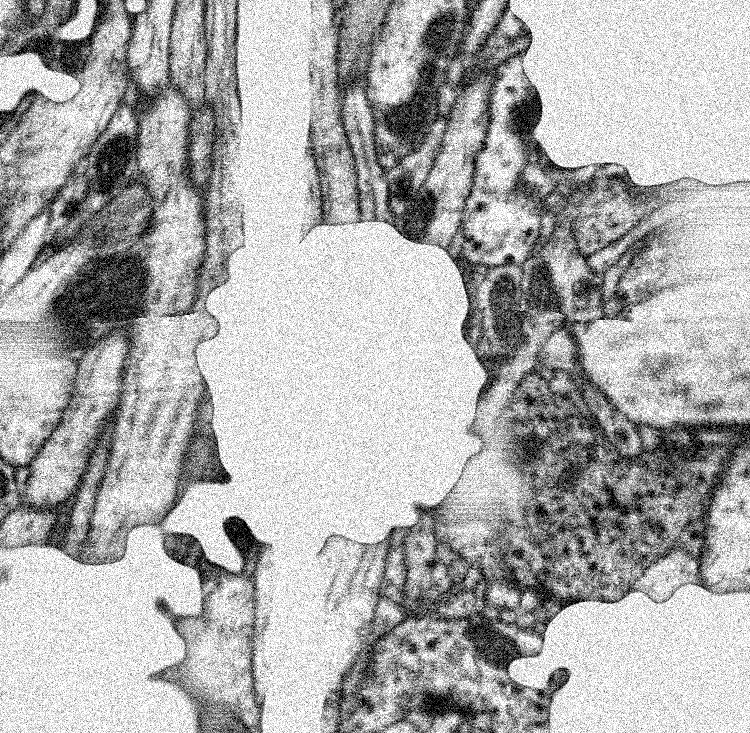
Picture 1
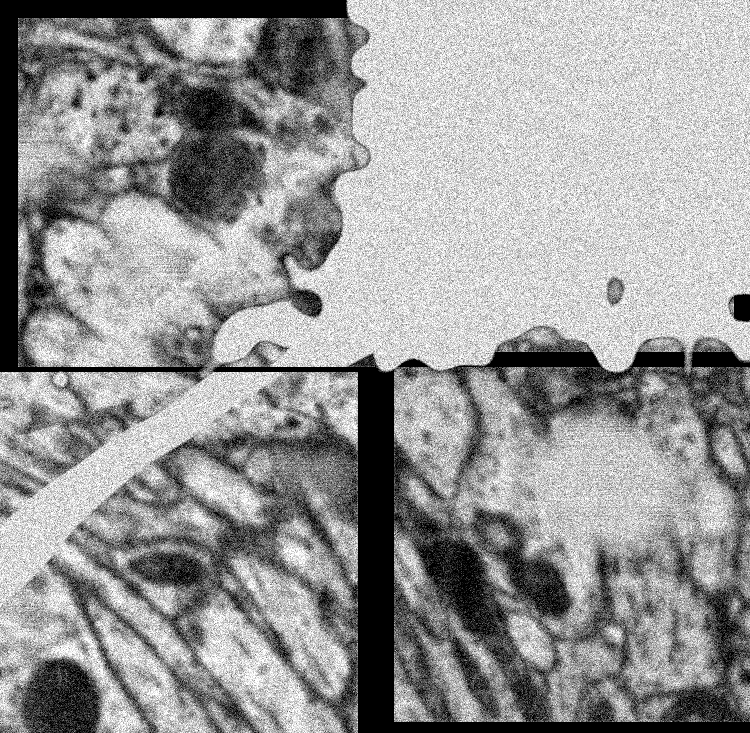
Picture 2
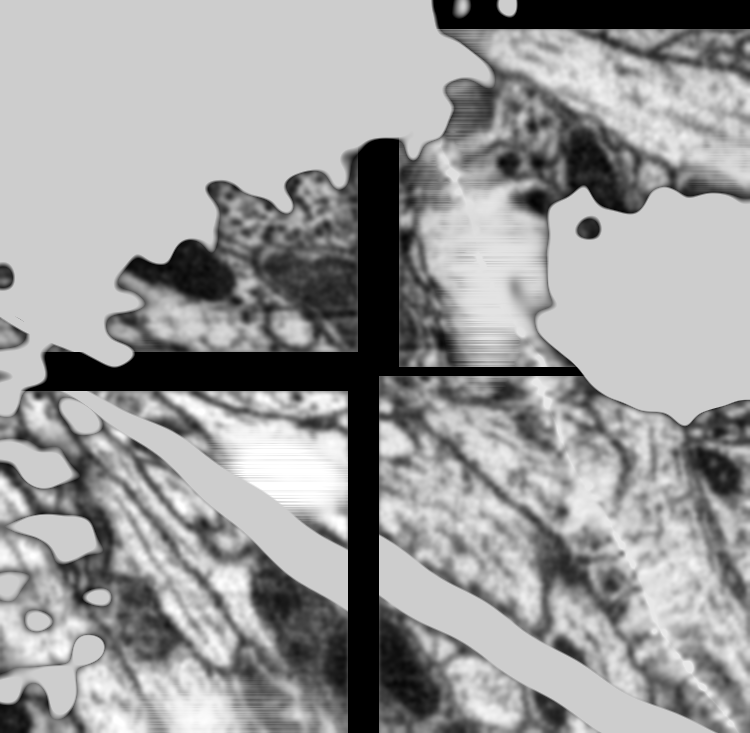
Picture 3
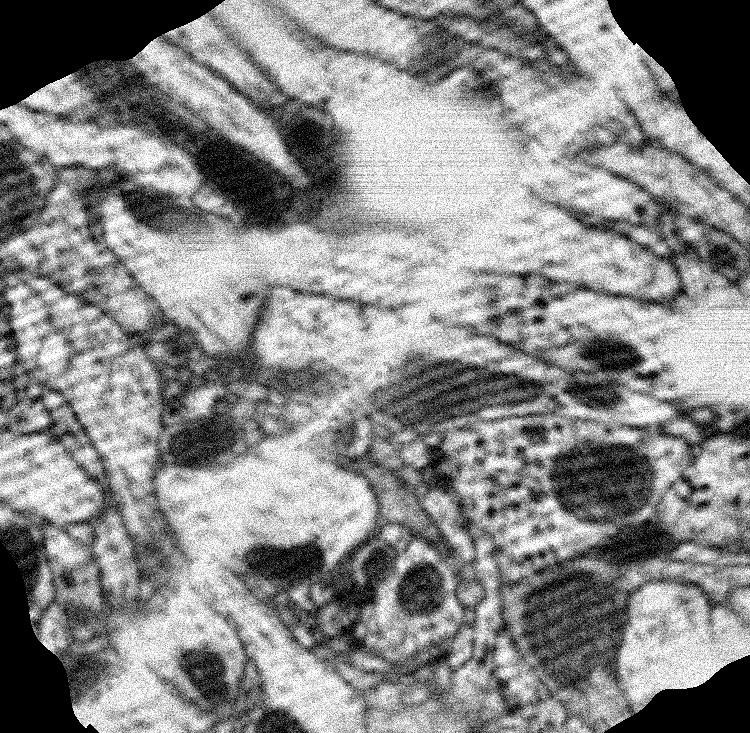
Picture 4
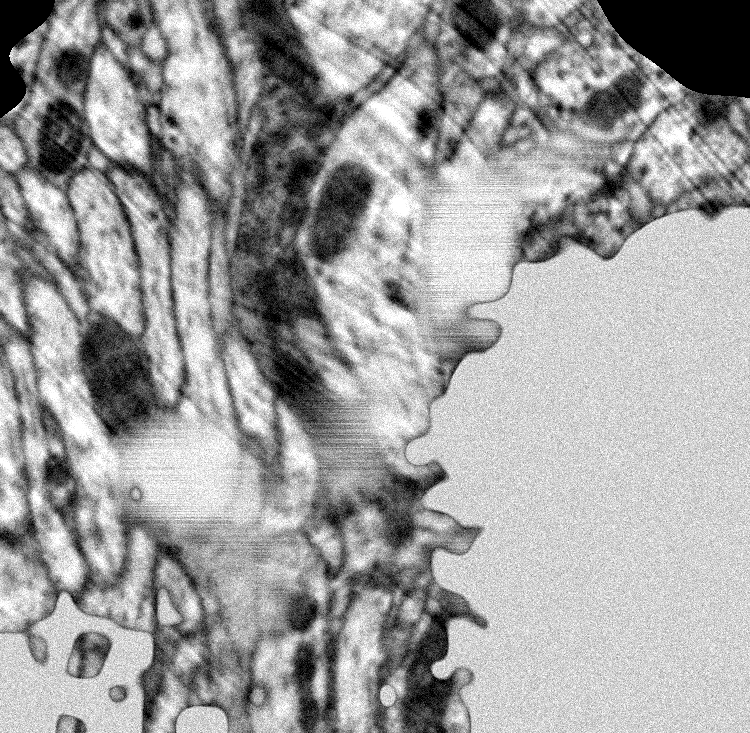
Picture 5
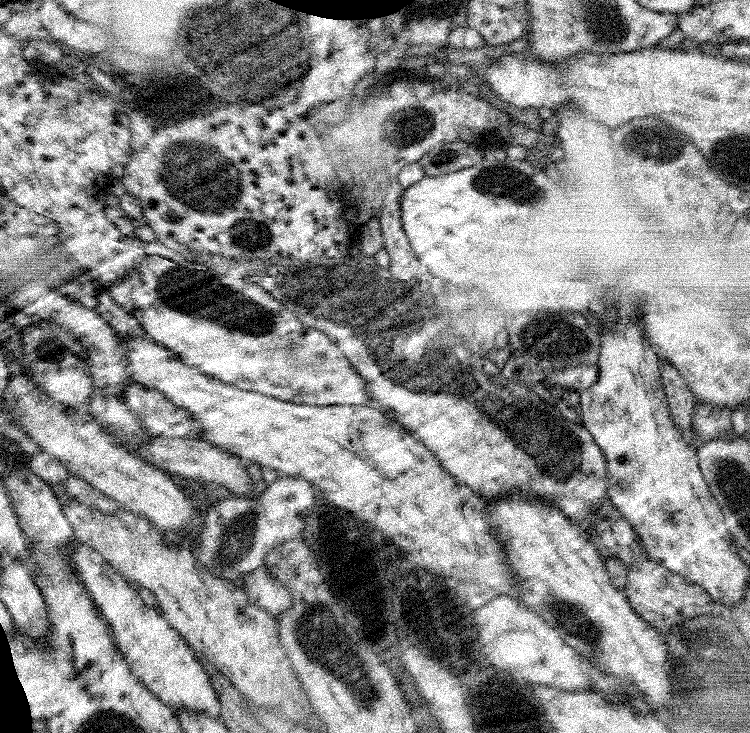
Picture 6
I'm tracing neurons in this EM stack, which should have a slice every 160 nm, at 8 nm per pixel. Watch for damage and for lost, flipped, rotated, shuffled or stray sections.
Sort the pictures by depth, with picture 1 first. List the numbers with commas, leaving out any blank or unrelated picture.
1, 5, 2, 4, 6, 3

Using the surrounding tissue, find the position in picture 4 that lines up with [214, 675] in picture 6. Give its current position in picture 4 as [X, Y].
[448, 14]

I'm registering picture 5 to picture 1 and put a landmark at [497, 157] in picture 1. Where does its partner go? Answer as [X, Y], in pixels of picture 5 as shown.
[400, 579]

